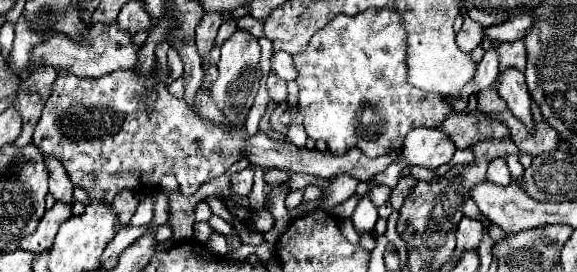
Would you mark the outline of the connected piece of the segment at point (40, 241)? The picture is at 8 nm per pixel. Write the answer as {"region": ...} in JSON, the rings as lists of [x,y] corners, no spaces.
{"region":[[[56,202],[56,206],[52,210],[46,210],[46,214],[42,216],[38,228],[20,242],[20,248],[36,252],[36,254],[46,252],[52,246],[60,224],[66,222],[72,216],[72,212],[68,208],[70,206],[64,204],[64,202]]]}

